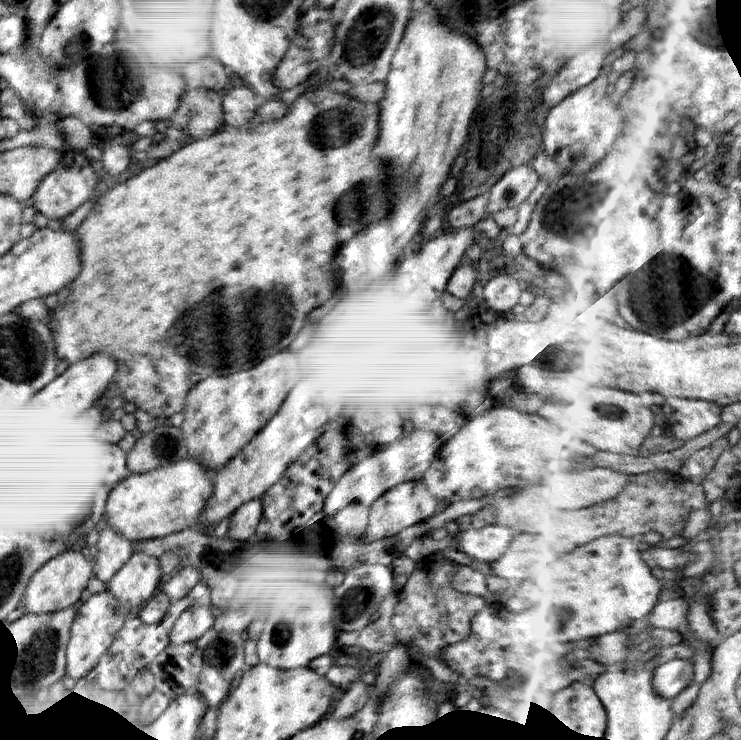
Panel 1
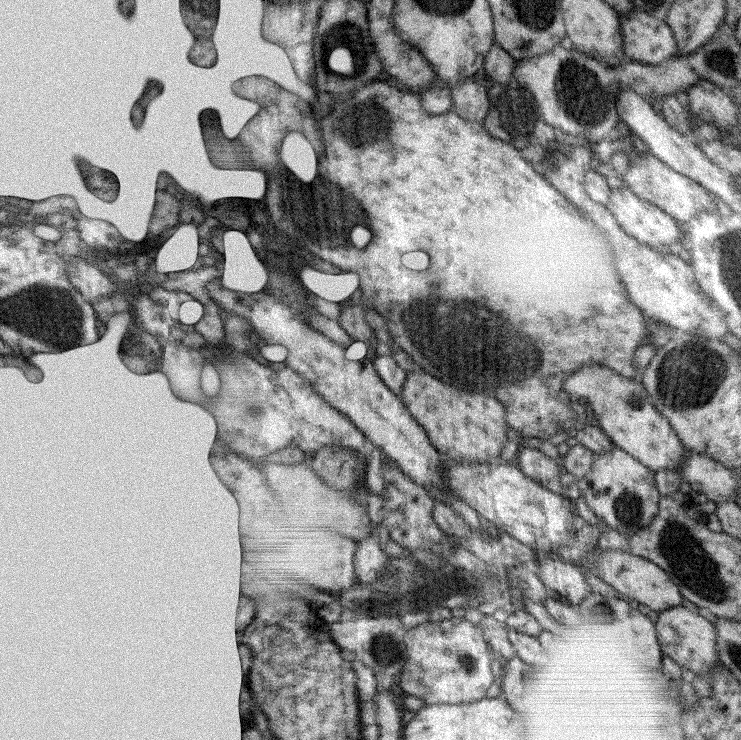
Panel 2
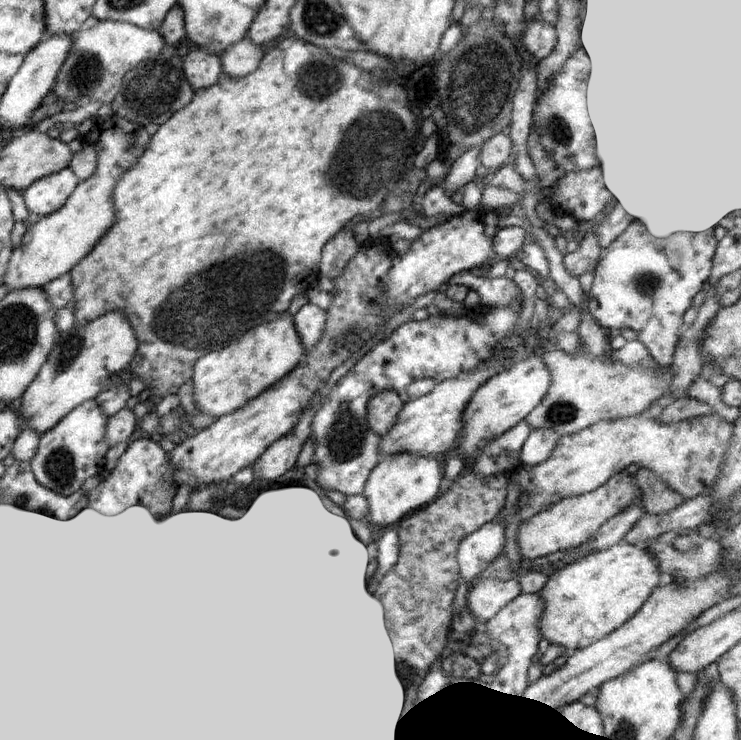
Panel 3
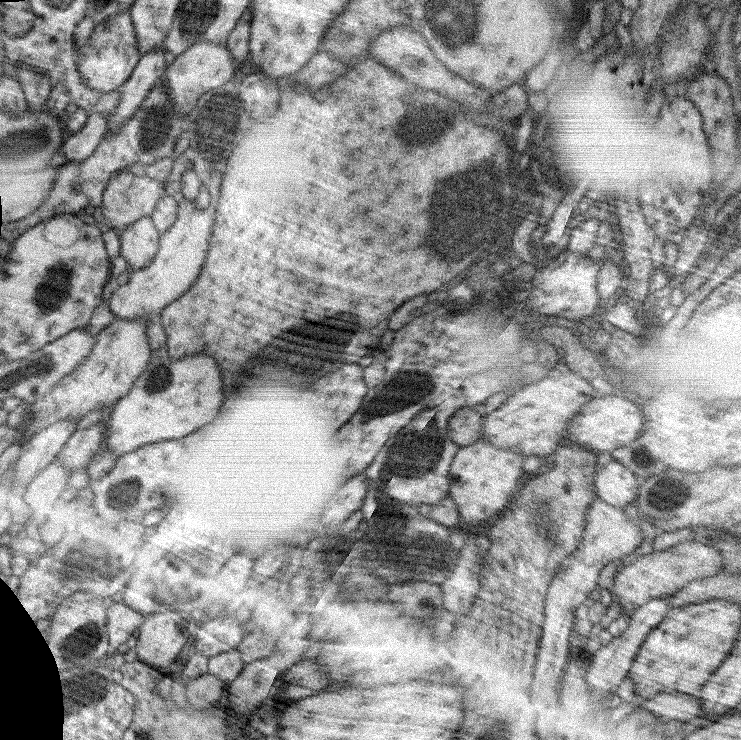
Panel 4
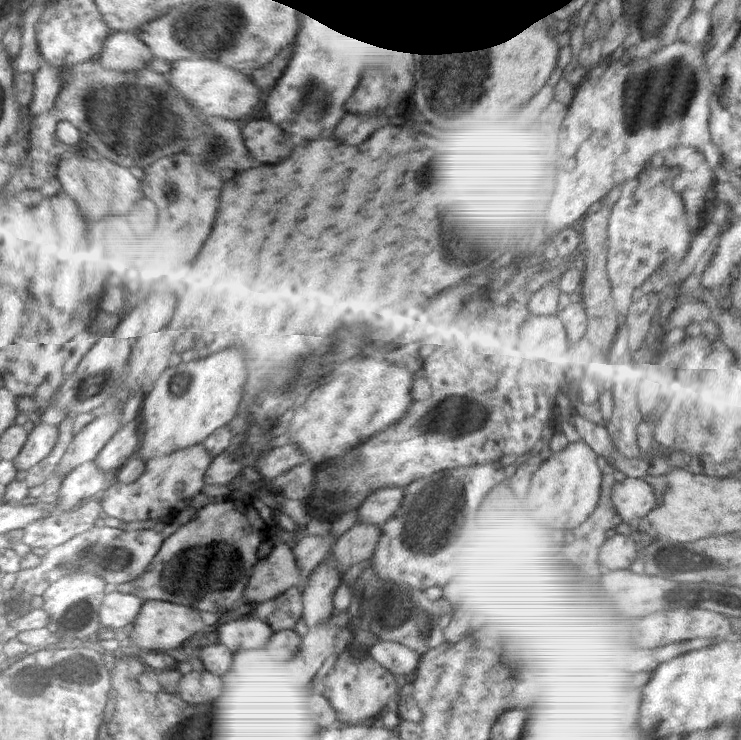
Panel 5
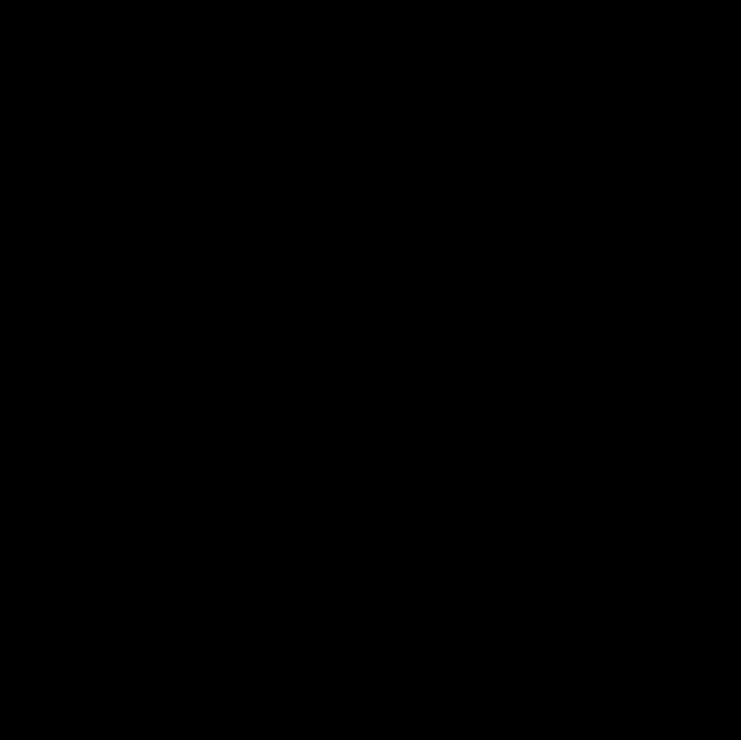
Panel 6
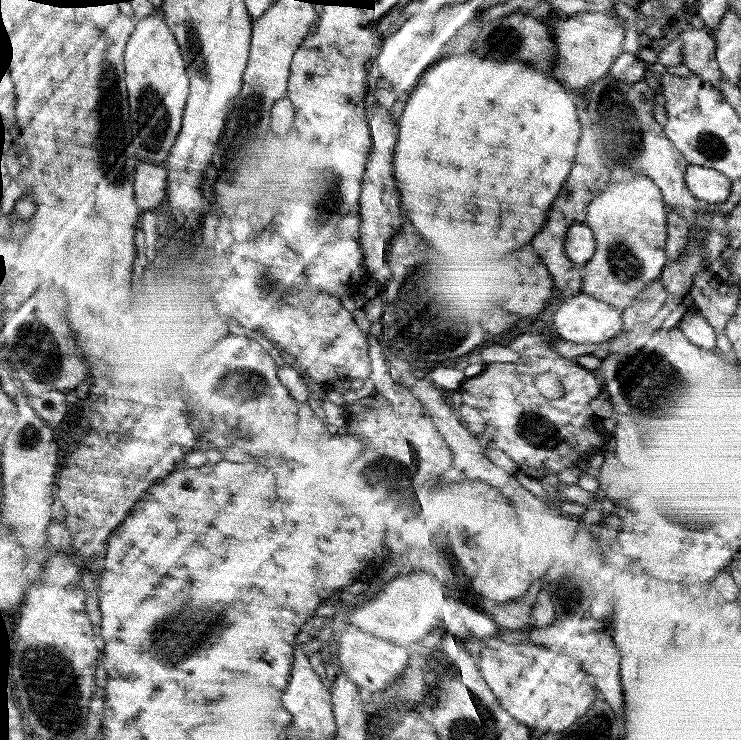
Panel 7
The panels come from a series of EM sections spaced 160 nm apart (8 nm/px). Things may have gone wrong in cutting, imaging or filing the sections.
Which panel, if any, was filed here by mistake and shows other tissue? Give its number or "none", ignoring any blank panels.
7

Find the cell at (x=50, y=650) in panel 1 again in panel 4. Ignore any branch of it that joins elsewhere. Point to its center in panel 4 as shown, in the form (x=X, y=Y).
(x=123, y=620)

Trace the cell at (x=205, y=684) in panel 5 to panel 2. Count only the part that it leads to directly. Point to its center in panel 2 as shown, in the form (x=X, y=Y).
(x=530, y=651)

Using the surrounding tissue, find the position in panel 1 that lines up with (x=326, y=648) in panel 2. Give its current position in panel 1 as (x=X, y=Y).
(x=408, y=585)

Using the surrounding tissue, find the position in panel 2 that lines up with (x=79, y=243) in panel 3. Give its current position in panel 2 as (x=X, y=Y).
(x=626, y=278)

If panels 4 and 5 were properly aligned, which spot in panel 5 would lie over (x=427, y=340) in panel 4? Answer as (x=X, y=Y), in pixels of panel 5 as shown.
(x=474, y=365)

